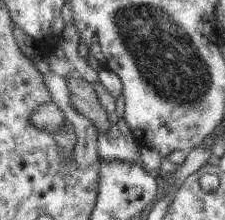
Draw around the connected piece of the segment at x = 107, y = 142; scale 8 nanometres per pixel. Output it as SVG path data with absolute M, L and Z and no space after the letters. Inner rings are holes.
M113 118L113 124L97 138L97 154L108 160L123 160L141 165L139 142L122 119Z

